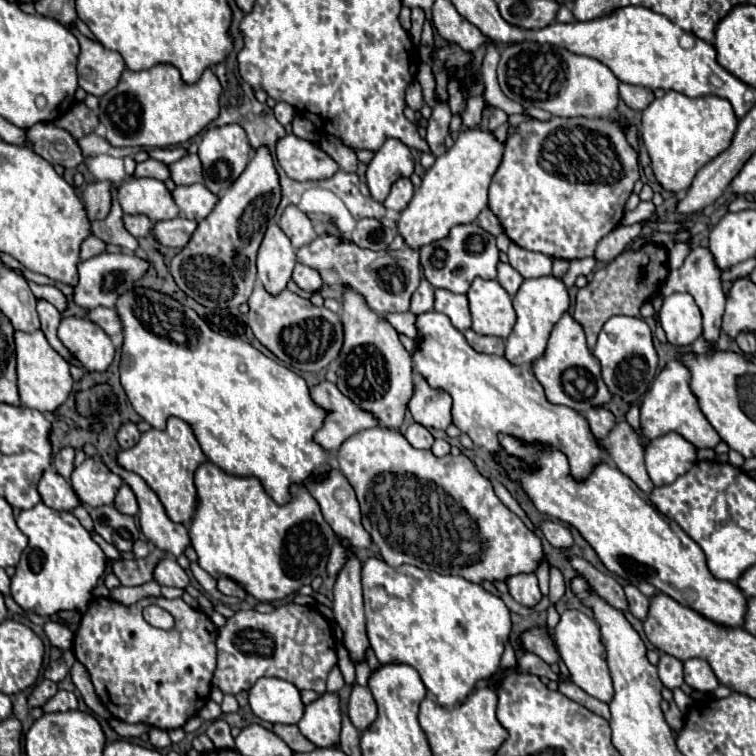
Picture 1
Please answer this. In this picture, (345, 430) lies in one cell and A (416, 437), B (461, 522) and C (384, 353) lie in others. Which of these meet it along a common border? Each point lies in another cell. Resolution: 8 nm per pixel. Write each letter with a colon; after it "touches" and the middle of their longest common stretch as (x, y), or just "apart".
A: apart
B: touches (353, 435)
C: touches (357, 404)

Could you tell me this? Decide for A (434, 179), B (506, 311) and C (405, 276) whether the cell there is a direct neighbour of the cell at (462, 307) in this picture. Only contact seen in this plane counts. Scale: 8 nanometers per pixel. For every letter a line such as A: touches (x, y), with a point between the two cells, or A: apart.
A: apart
B: touches (469, 310)
C: apart

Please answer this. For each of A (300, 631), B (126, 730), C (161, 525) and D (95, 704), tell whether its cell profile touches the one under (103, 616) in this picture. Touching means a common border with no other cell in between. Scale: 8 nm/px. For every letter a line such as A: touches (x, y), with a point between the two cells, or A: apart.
A: touches (215, 659)
B: touches (130, 722)
C: apart
D: touches (94, 688)

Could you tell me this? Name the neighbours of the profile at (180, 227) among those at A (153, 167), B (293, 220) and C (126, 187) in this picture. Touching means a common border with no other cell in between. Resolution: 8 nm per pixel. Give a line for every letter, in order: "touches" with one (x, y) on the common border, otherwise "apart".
A: apart
B: apart
C: touches (167, 219)

